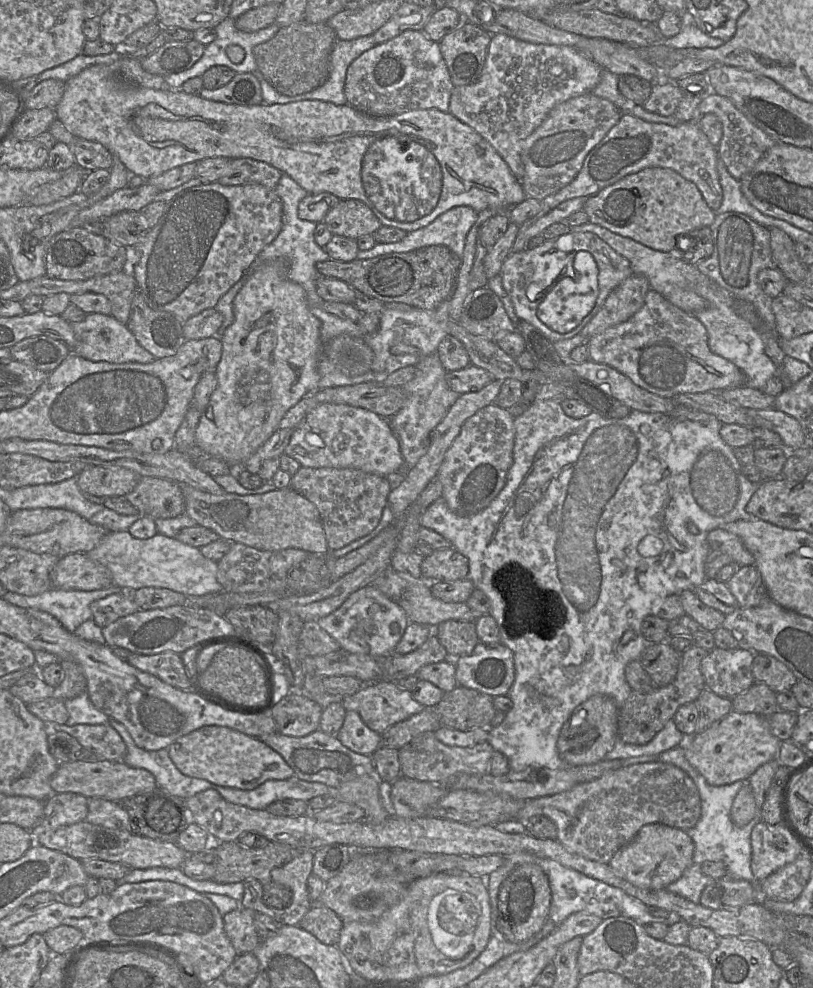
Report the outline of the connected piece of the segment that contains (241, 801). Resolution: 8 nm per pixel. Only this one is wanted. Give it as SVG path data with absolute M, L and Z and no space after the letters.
M295 774L286 780L267 780L253 790L241 790L213 784L225 800L252 809L266 809L273 802L284 799L310 801L312 798L329 794L332 790L320 782L301 780Z

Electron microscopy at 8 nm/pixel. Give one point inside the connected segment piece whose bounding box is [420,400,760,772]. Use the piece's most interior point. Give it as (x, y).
(600, 520)

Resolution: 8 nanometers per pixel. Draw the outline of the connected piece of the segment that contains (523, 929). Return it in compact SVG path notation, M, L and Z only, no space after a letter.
M525 863L516 866L500 886L497 930L512 943L528 940L538 933L548 920L551 900L552 893L548 876L539 865Z

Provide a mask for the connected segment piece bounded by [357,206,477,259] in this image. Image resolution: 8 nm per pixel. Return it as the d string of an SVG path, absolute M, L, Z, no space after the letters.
M456 206L439 215L435 220L425 227L407 232L406 236L394 243L376 243L371 249L359 250L357 259L373 258L378 255L393 252L408 252L418 248L443 245L454 252L458 257L462 257L465 247L466 237L471 227L477 219L477 212L468 206Z

